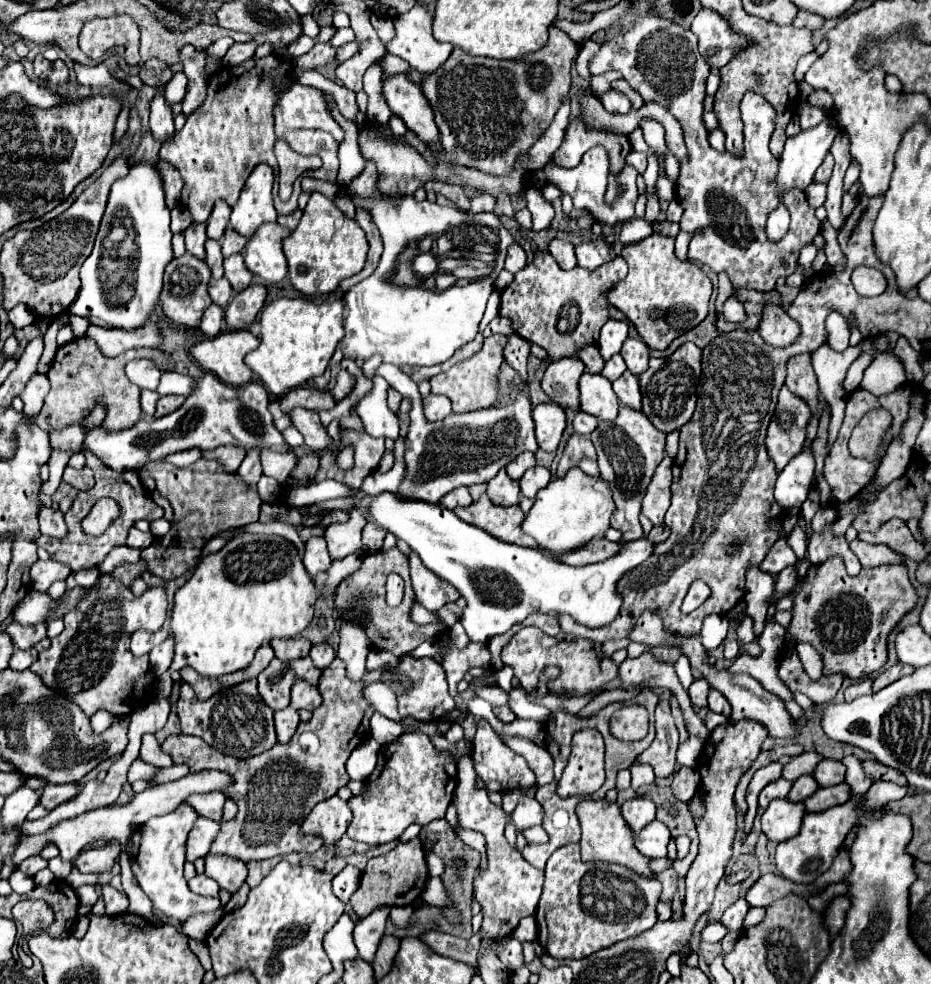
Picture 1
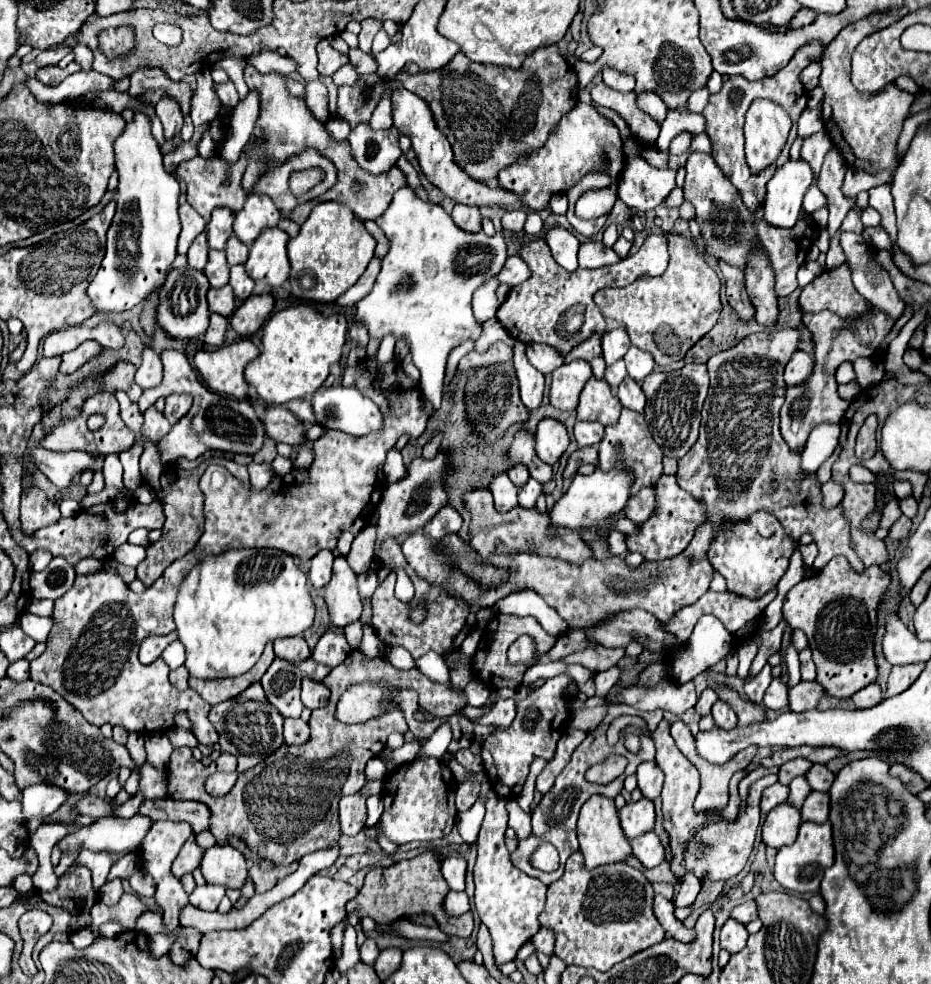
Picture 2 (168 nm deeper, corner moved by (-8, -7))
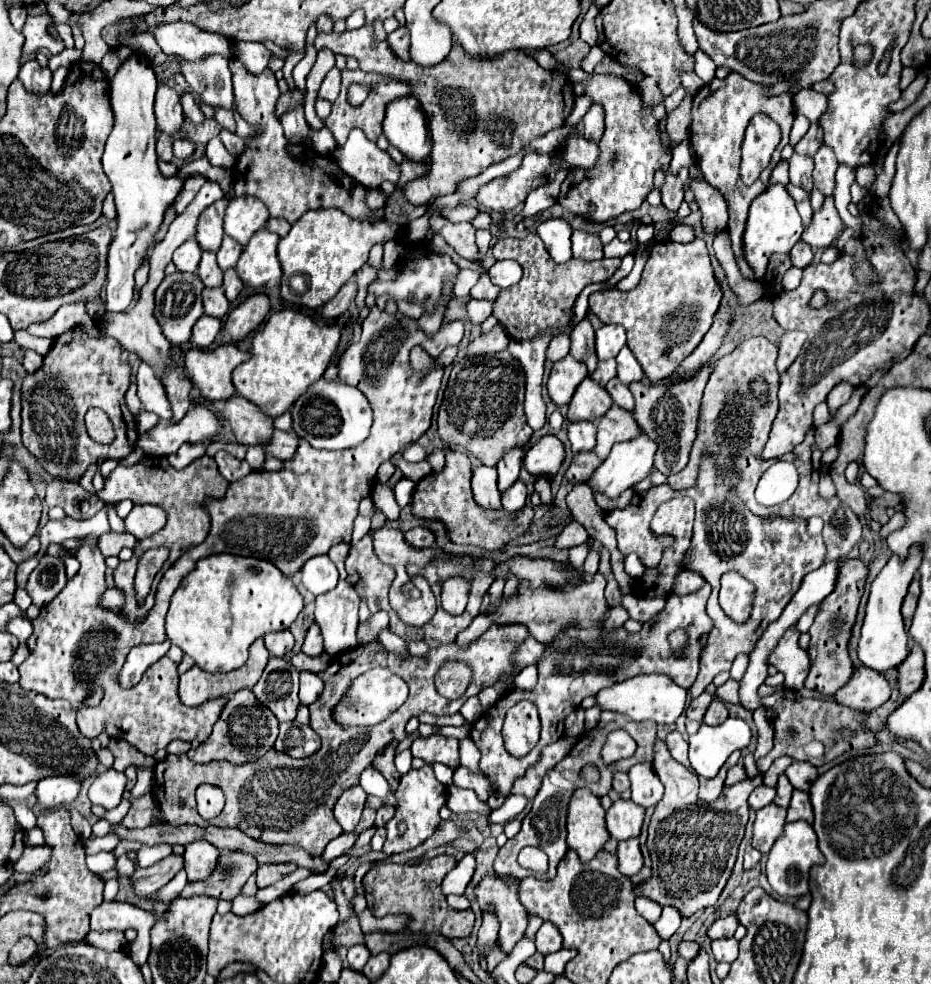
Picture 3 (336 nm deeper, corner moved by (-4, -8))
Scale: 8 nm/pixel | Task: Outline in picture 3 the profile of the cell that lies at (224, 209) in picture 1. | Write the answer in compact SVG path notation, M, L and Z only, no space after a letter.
M221 198L201 212L195 234L195 240L199 242L201 250L209 250L209 252L219 250L223 240L223 212L227 208L227 202L229 202L227 198Z

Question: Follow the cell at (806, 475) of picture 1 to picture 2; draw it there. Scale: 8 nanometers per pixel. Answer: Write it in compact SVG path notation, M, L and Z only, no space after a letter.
M821 423L817 425L803 451L801 451L801 469L805 475L813 475L835 451L839 443L839 425L831 425L831 423Z

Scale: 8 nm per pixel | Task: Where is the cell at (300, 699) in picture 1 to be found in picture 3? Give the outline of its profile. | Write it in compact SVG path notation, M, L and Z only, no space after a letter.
M301 670L301 690L299 690L299 698L301 704L309 706L319 698L319 692L323 690L323 680L307 670Z

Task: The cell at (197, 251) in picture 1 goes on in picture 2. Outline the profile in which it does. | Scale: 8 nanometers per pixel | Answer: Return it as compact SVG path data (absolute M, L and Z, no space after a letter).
M201 233L195 237L193 245L187 251L189 257L189 267L195 269L203 269L207 263L207 253L209 253L209 245L207 245L207 233Z

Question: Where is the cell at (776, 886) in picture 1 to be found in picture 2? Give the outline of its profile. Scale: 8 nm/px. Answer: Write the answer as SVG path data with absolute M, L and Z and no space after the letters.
M751 899L751 901L745 901L745 903L737 905L737 907L733 909L731 917L733 917L733 919L737 919L737 921L741 921L741 923L749 923L749 921L757 919L757 917L759 917L759 907L757 907L755 899Z

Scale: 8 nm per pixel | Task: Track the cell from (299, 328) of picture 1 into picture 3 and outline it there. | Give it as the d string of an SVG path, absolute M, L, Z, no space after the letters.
M281 310L269 316L265 326L253 336L253 348L251 358L243 364L239 364L233 372L233 384L239 396L253 402L263 414L277 418L283 412L289 410L289 406L307 390L307 386L315 380L319 380L331 360L331 356L337 350L341 330L339 326L317 326L307 314L299 314L293 310Z

